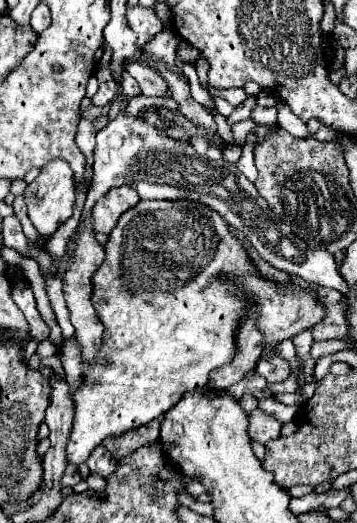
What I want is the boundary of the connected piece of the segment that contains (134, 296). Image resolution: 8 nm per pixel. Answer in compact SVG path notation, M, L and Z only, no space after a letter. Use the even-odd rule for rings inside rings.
M180 199L180 201L140 201L136 207L132 207L130 211L126 211L116 227L110 231L108 235L108 243L104 245L106 251L106 259L102 261L102 267L98 267L98 271L94 273L94 291L92 291L92 303L94 309L98 311L100 321L104 323L104 337L102 337L102 347L98 349L98 355L92 361L82 361L84 367L84 377L80 387L74 393L74 421L72 421L72 429L70 429L70 437L66 443L66 457L68 463L74 465L76 469L88 461L90 453L108 437L118 437L126 431L134 431L146 423L150 423L152 419L164 415L164 411L168 411L174 403L178 403L178 399L182 397L184 391L194 391L194 389L202 389L208 383L208 375L210 371L222 367L224 363L230 363L230 359L236 353L236 329L238 329L238 321L242 319L244 307L248 303L248 297L256 297L258 295L258 303L260 303L260 317L258 317L258 327L260 331L266 335L264 345L276 345L282 339L294 337L304 329L310 329L314 323L318 323L324 317L324 307L318 299L314 299L310 293L302 291L302 287L294 285L292 291L284 291L282 287L278 287L272 281L262 279L256 273L256 267L252 263L252 259L248 257L246 249L242 247L242 243L230 235L228 231L228 223L210 207L204 207L200 203L188 201L188 199Z

